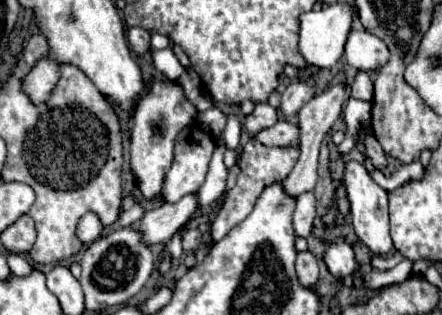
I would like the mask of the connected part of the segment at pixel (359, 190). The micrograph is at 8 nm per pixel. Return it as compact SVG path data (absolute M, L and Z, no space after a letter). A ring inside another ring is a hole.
M348 161L344 167L342 181L346 185L346 195L350 201L350 213L352 213L352 225L360 241L376 255L386 255L392 249L392 237L390 237L390 217L388 217L388 191L384 191L380 185L376 185L366 167Z

